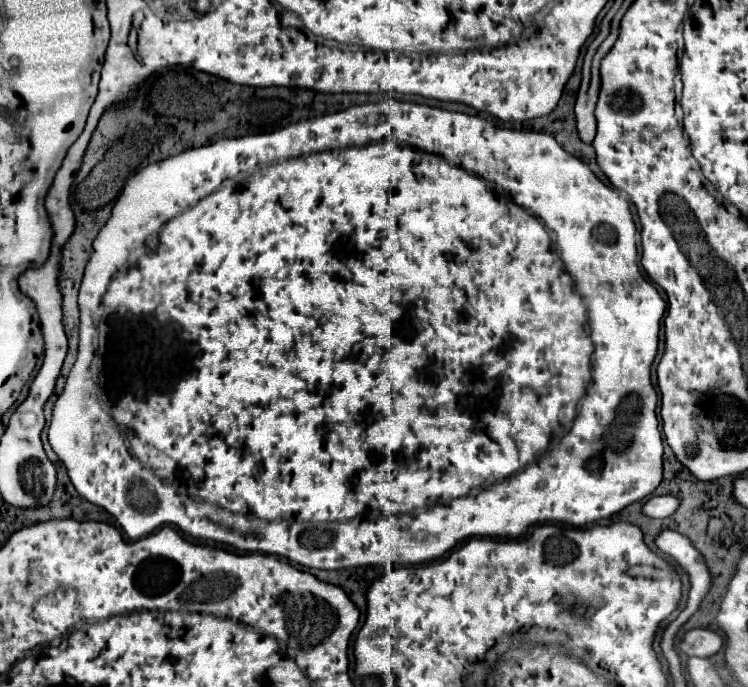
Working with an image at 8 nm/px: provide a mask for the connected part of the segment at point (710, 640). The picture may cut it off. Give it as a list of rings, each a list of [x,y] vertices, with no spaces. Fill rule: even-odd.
[[[696,628],[696,630],[690,630],[684,636],[680,648],[688,656],[710,658],[710,656],[718,654],[724,648],[724,638],[722,638],[722,634],[718,634],[710,628]]]

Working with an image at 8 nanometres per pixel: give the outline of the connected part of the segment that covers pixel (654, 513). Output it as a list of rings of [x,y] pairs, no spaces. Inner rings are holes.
[[[670,494],[654,496],[644,504],[642,512],[650,518],[666,518],[666,516],[672,516],[678,510],[678,506],[680,506],[680,500],[676,496],[670,496]]]

